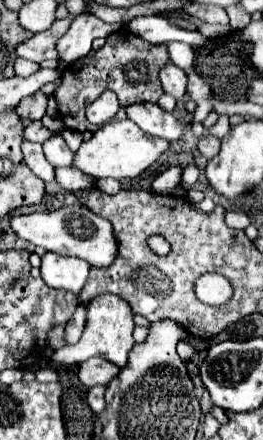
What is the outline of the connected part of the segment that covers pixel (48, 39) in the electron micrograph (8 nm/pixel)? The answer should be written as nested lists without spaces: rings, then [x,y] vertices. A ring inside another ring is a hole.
[[[69,16],[65,20],[55,20],[49,30],[39,32],[33,38],[21,42],[17,46],[17,56],[33,60],[33,62],[43,62],[43,60],[59,58],[59,54],[57,54],[57,40],[69,30],[71,20],[73,20],[73,16]]]

